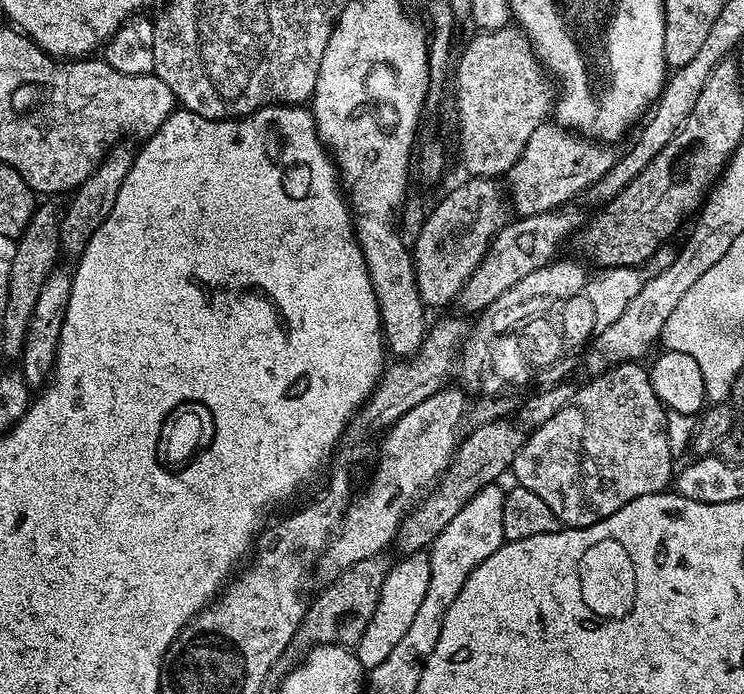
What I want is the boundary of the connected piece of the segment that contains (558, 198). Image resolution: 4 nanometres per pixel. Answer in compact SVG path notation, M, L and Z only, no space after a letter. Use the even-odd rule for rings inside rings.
M545 122L530 134L530 142L522 150L518 162L514 162L512 169L506 173L506 192L510 197L511 207L517 217L542 214L557 208L565 207L572 202L576 195L587 193L592 184L598 182L600 178L618 159L617 153L612 153L611 147L597 142L589 137L581 136L569 129L560 127L555 122Z

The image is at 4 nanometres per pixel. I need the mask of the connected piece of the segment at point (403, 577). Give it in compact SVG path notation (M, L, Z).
M409 553L402 561L396 561L389 567L386 581L379 590L378 604L362 638L355 647L356 657L366 670L378 666L398 646L398 641L406 634L407 627L414 622L422 601L426 598L430 586L430 562L428 554Z

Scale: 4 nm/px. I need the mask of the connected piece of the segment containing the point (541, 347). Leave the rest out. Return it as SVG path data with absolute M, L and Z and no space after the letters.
M562 259L554 260L534 270L531 274L527 274L475 317L476 325L473 323L469 327L458 357L458 376L461 376L465 389L470 388L476 394L482 392L478 395L496 396L510 384L520 386L527 381L530 382L534 370L553 366L564 358L562 330L556 328L554 316L548 316L548 314L559 301L580 294L587 283L588 274L578 263Z

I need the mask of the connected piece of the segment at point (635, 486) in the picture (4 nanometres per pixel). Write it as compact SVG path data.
M640 362L614 364L607 371L601 372L600 375L593 375L589 379L589 384L584 384L581 388L577 387L573 391L571 402L562 410L558 410L558 414L554 414L554 418L550 418L550 422L542 422L542 426L531 429L527 433L524 445L518 450L510 469L511 475L516 475L515 483L525 487L526 490L533 491L534 494L538 494L542 501L546 502L546 505L550 506L554 514L557 515L561 525L570 528L594 526L594 522L602 522L602 518L610 518L610 514L622 510L622 506L634 502L634 498L642 498L646 494L665 491L673 481L672 461L674 461L674 455L670 442L667 441L666 408L652 388L649 380L649 369L645 366L643 368L642 365L643 363Z

